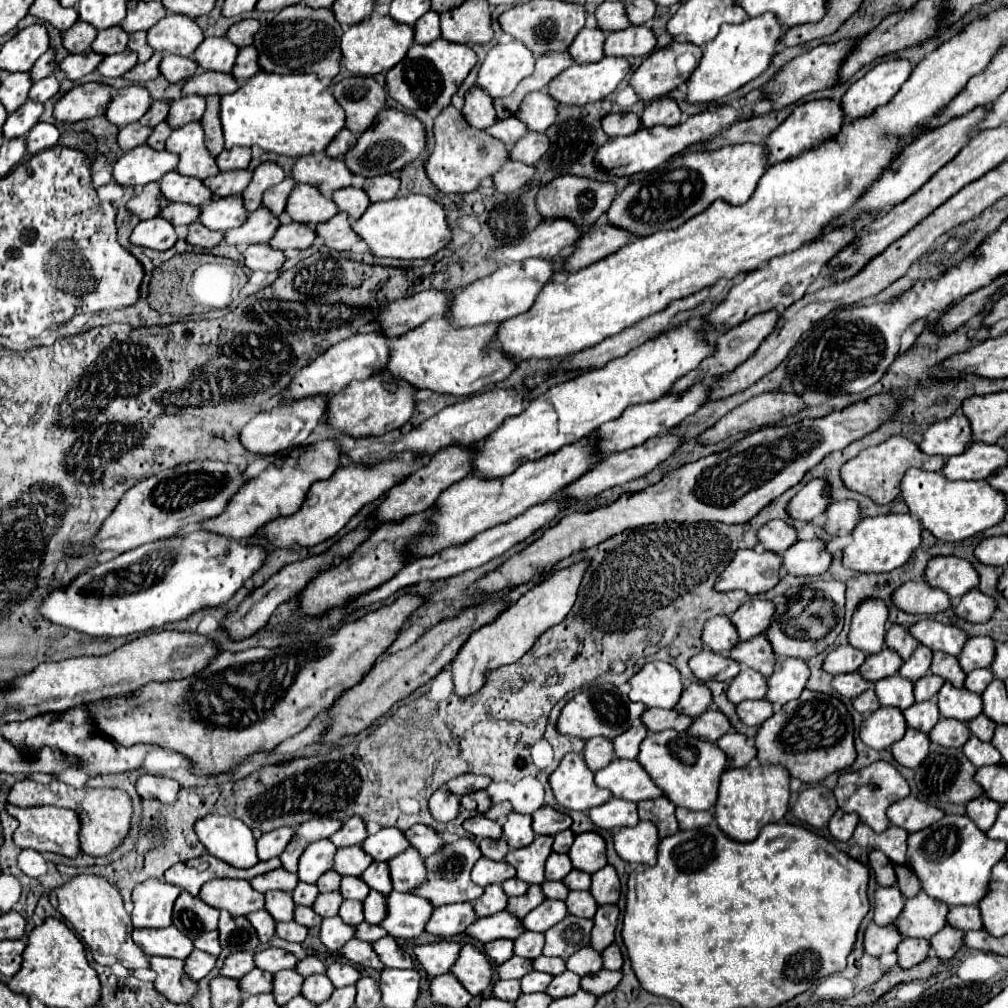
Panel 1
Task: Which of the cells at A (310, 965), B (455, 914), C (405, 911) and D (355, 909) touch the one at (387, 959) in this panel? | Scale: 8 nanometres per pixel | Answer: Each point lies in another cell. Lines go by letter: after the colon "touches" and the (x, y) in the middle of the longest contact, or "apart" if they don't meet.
A: apart
B: apart
C: touches (391, 937)
D: apart

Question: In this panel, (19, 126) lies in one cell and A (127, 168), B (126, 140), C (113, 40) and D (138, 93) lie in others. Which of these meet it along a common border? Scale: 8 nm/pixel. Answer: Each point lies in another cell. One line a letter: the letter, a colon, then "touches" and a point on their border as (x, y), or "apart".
A: apart
B: apart
C: apart
D: apart

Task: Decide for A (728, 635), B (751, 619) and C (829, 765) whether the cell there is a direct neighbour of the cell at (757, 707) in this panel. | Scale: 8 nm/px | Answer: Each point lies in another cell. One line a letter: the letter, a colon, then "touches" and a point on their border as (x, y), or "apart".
A: apart
B: apart
C: touches (768, 717)

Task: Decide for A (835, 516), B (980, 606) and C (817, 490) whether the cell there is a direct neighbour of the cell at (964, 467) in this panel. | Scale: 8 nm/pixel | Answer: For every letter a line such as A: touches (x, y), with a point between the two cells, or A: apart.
A: apart
B: apart
C: apart

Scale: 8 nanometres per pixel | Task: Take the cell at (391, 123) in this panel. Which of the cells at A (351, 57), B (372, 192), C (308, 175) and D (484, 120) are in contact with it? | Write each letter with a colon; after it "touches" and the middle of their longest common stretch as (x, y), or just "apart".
A: apart
B: touches (381, 174)
C: touches (347, 168)
D: apart

